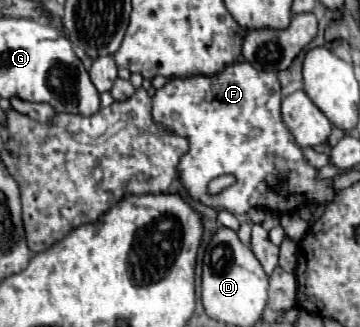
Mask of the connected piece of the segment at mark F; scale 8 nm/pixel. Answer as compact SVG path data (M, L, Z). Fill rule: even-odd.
M245 61L227 65L217 77L197 75L189 79L171 79L171 83L157 89L157 93L153 95L153 119L177 135L189 137L191 149L187 151L187 155L181 157L179 171L187 187L187 193L205 205L211 207L223 205L235 215L243 215L251 207L261 207L267 211L279 209L291 213L307 201L327 203L333 199L335 191L331 189L331 179L319 181L315 177L317 169L305 161L301 147L293 143L281 119L281 85L273 71L259 71ZM225 173L235 175L237 181L231 187L223 189L221 193L211 195L207 191L209 181Z

